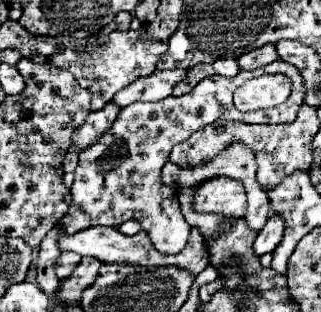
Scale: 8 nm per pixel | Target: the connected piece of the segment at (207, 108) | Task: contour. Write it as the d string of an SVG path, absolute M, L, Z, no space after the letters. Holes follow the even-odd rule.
M274 60L272 64L254 70L240 72L232 78L226 76L208 76L200 84L194 86L192 92L174 98L168 96L160 102L136 102L128 108L122 108L112 128L106 130L96 144L80 152L80 164L74 172L72 184L72 204L64 218L58 222L66 232L78 232L88 226L114 226L118 228L122 222L136 218L142 222L142 230L148 232L152 244L162 254L176 254L186 246L190 236L190 224L180 214L178 192L160 182L160 170L168 162L170 150L188 140L198 128L204 128L220 118L230 118L238 122L260 122L260 124L284 124L296 118L300 104L304 102L304 86L298 70L282 60ZM262 74L286 74L292 80L290 98L274 108L258 110L252 114L238 112L232 102L234 90L250 78Z

